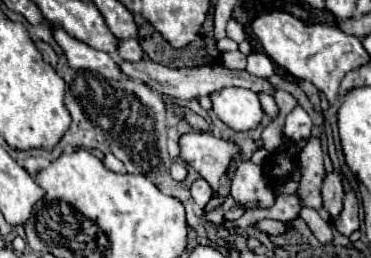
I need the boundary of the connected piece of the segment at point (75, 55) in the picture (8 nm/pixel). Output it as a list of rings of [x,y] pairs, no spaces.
[[[54,27],[54,39],[64,49],[64,53],[68,57],[68,63],[74,69],[90,69],[90,71],[102,73],[106,79],[118,79],[120,69],[108,53],[92,49],[90,45],[86,45],[82,41],[78,41],[76,37],[68,35],[62,27]]]

